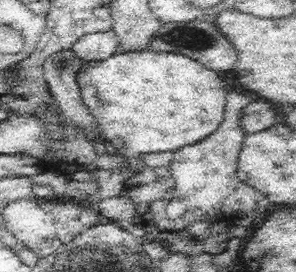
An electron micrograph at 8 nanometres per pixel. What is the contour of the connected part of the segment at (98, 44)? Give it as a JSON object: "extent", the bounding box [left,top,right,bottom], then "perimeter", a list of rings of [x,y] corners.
{"extent":[71,30,121,62],"perimeter":[[[113,30],[83,36],[71,49],[83,62],[105,60],[118,53],[121,41]]]}

